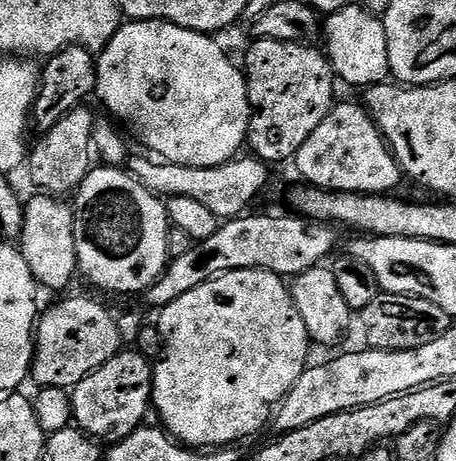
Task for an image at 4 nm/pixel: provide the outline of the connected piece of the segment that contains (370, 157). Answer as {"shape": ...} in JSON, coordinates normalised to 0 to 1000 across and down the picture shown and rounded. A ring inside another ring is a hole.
{"shape":[[[730,223],[724,247],[706,256],[689,291],[651,325],[645,358],[658,371],[656,388],[724,416],[866,419],[882,393],[877,356],[851,323],[833,275],[818,265],[805,232],[746,223]]]}

